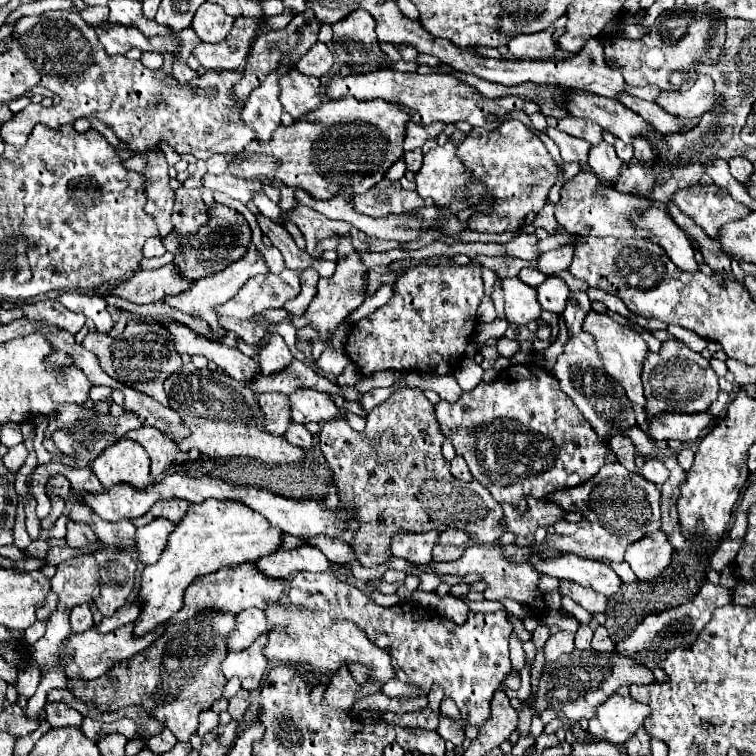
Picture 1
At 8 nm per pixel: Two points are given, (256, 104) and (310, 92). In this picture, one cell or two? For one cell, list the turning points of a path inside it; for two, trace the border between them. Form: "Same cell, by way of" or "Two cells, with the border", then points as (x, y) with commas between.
Two cells, with the border (285, 111), (279, 99), (279, 81), (294, 66)

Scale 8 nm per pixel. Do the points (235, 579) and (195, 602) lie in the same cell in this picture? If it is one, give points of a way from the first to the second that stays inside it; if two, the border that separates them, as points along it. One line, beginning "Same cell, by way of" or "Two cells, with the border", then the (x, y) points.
Same cell, by way of (207, 600)

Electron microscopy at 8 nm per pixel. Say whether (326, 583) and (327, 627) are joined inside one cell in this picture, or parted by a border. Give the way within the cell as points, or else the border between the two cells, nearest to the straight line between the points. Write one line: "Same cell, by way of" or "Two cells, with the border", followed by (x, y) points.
Two cells, with the border (287, 601), (304, 610), (326, 613), (336, 620), (349, 620), (353, 622), (358, 628), (366, 632), (368, 638), (374, 644), (385, 650), (391, 659)

